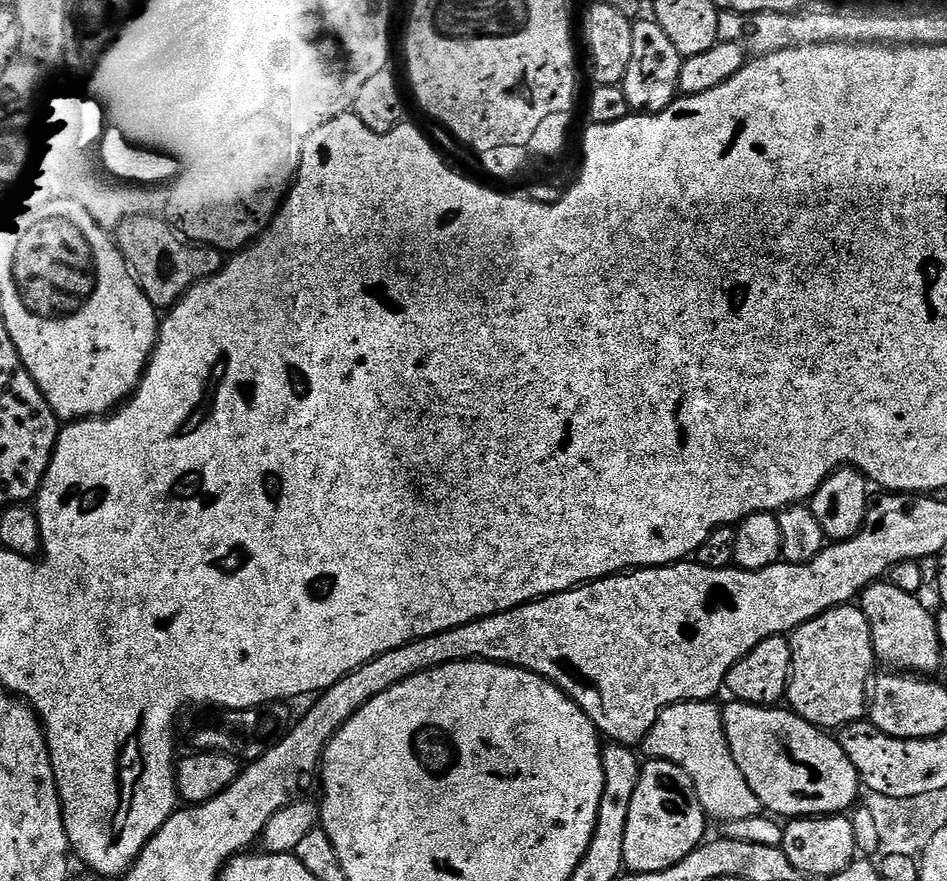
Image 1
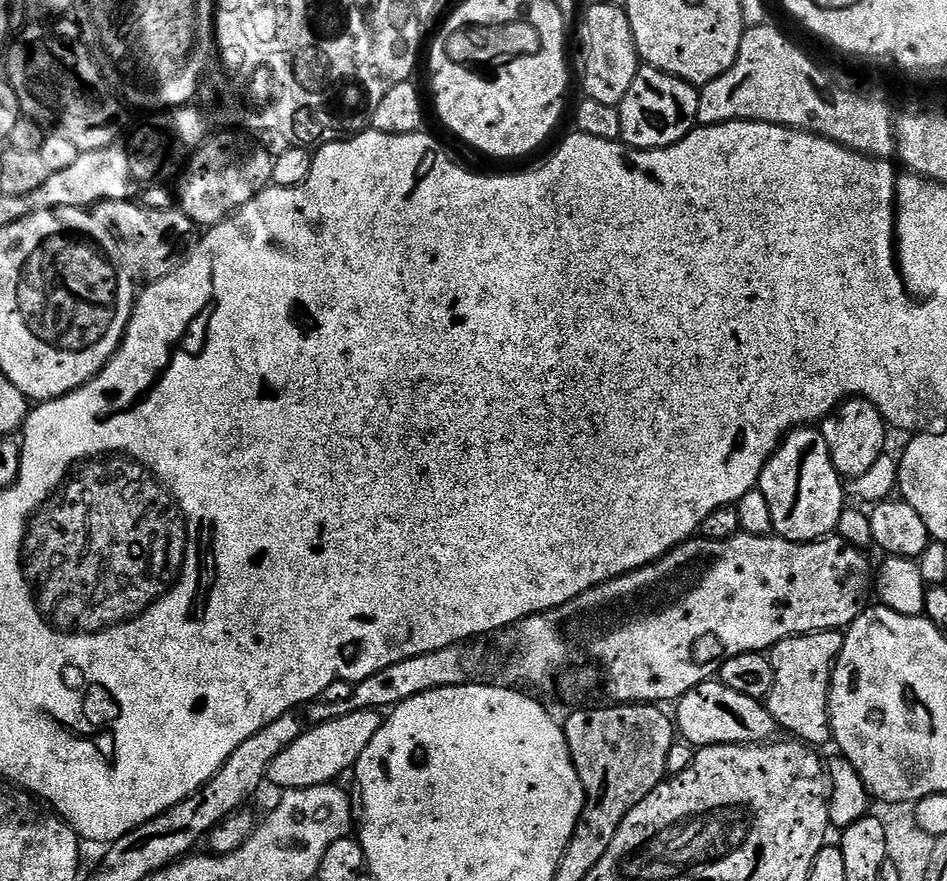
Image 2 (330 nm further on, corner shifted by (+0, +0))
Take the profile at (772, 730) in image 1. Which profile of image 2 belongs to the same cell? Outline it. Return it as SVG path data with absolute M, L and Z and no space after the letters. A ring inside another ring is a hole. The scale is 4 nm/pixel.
M716 678L694 686L694 690L680 697L675 708L674 724L679 735L697 749L715 744L763 744L771 741L778 732L764 700L746 698L746 694L730 690L730 686L720 683Z

